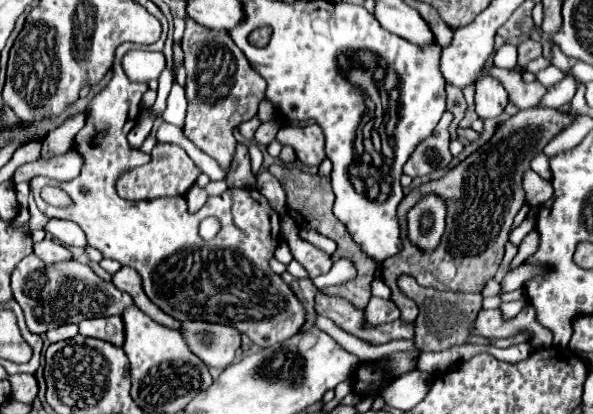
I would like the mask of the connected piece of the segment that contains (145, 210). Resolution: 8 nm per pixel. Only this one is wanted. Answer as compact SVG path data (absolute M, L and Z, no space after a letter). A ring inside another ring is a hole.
M122 43L116 49L114 65L112 65L112 79L110 83L88 103L90 115L86 119L84 129L76 135L74 139L74 149L84 155L86 163L82 167L82 173L68 181L68 183L58 183L48 177L34 177L30 181L34 199L38 209L46 217L56 217L56 219L68 219L80 225L80 229L86 233L88 245L96 247L104 257L118 261L120 265L128 265L136 269L142 277L144 283L144 293L148 299L158 305L164 313L178 321L188 321L188 319L202 319L202 321L212 321L212 323L222 323L238 329L240 333L248 335L252 343L258 347L270 347L274 343L280 343L292 335L296 335L302 325L306 323L304 307L300 299L296 299L294 291L284 283L280 275L276 275L270 269L270 259L274 257L276 245L278 245L278 233L276 229L272 231L272 217L274 211L270 203L264 199L264 195L258 189L226 189L218 197L210 197L206 205L198 213L190 213L186 207L184 197L156 197L150 201L126 201L116 195L116 181L120 179L122 173L130 171L132 167L140 167L148 163L148 153L142 153L138 149L132 149L126 141L128 131L134 127L141 112L142 95L148 91L146 83L132 83L122 71L120 59L128 51L128 47L138 47L134 43ZM44 185L58 185L64 189L74 205L58 209L40 199L40 189ZM214 215L220 219L222 229L212 241L204 241L198 235L198 225L204 217Z

